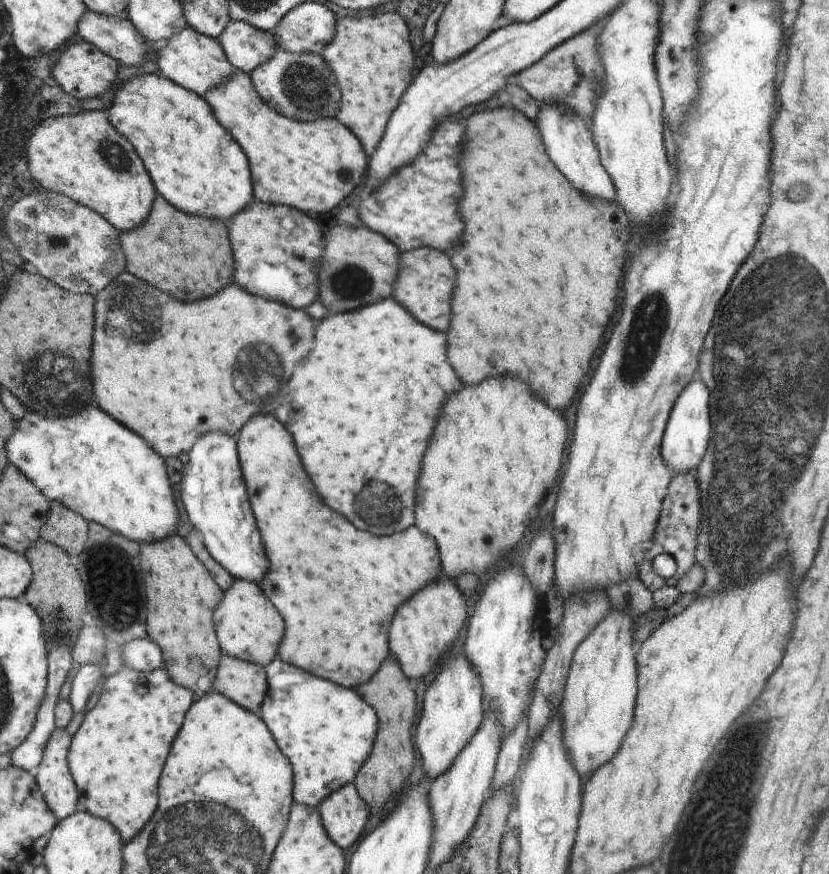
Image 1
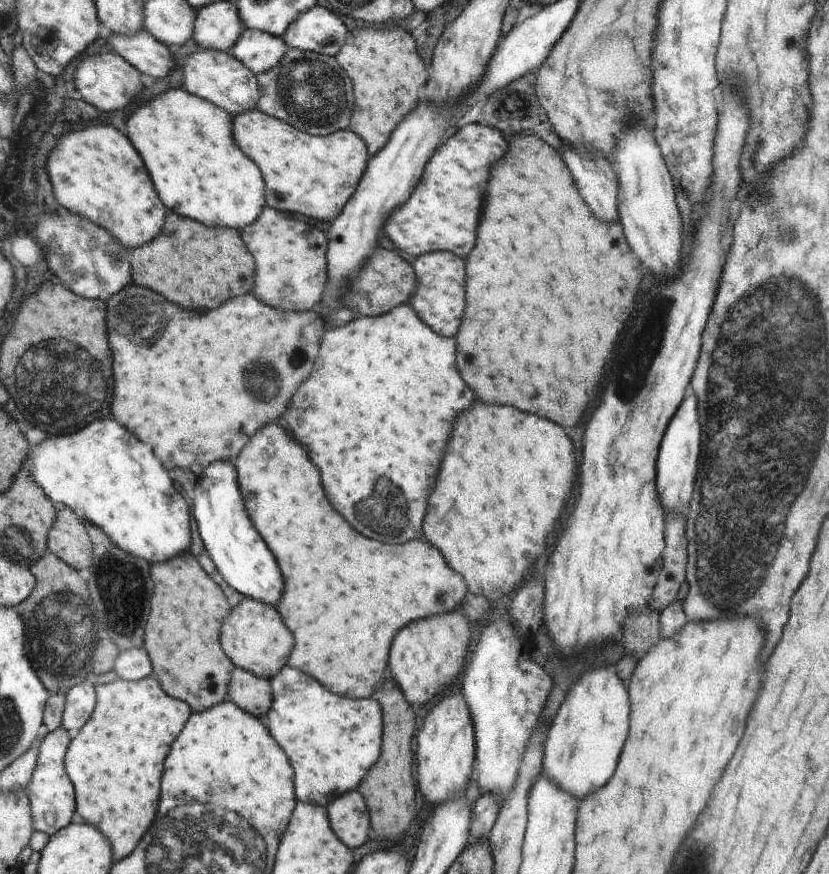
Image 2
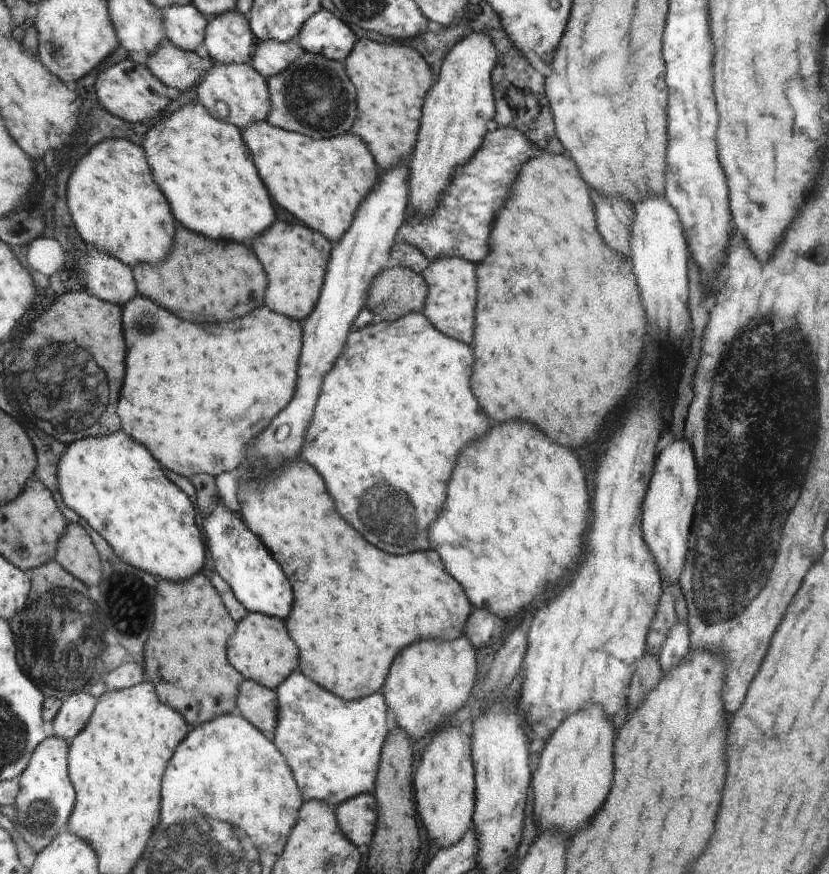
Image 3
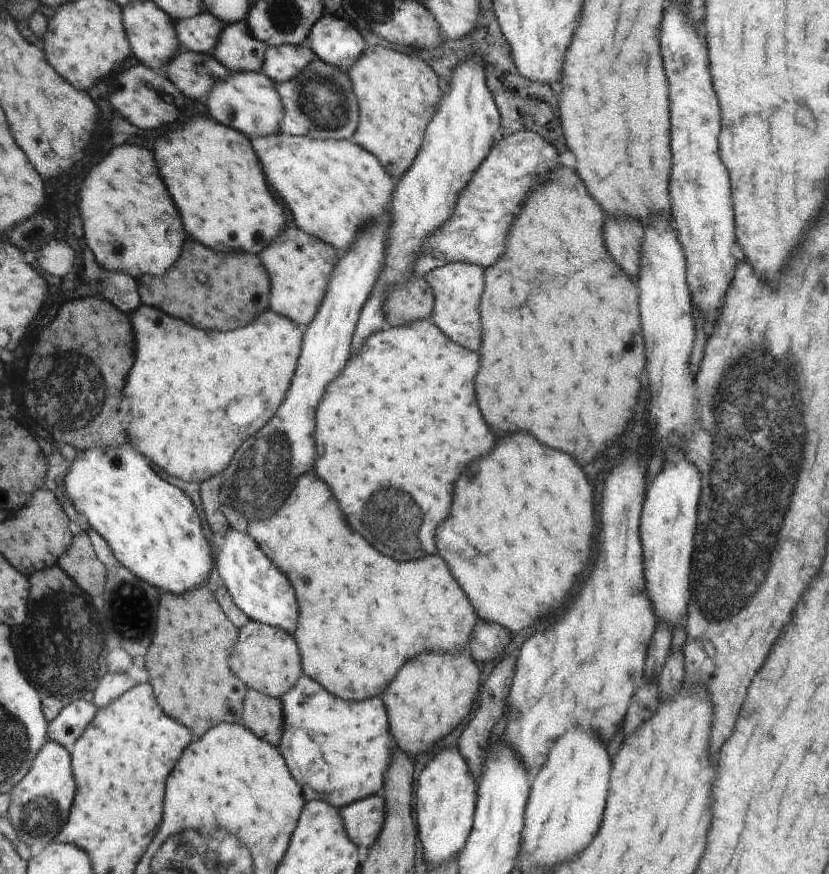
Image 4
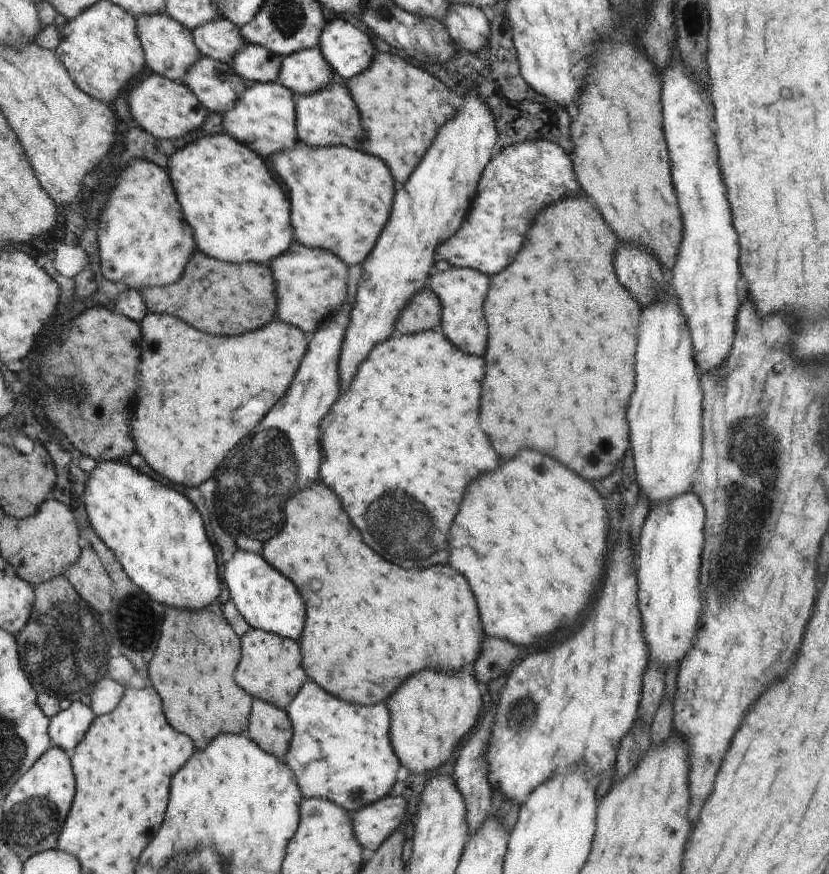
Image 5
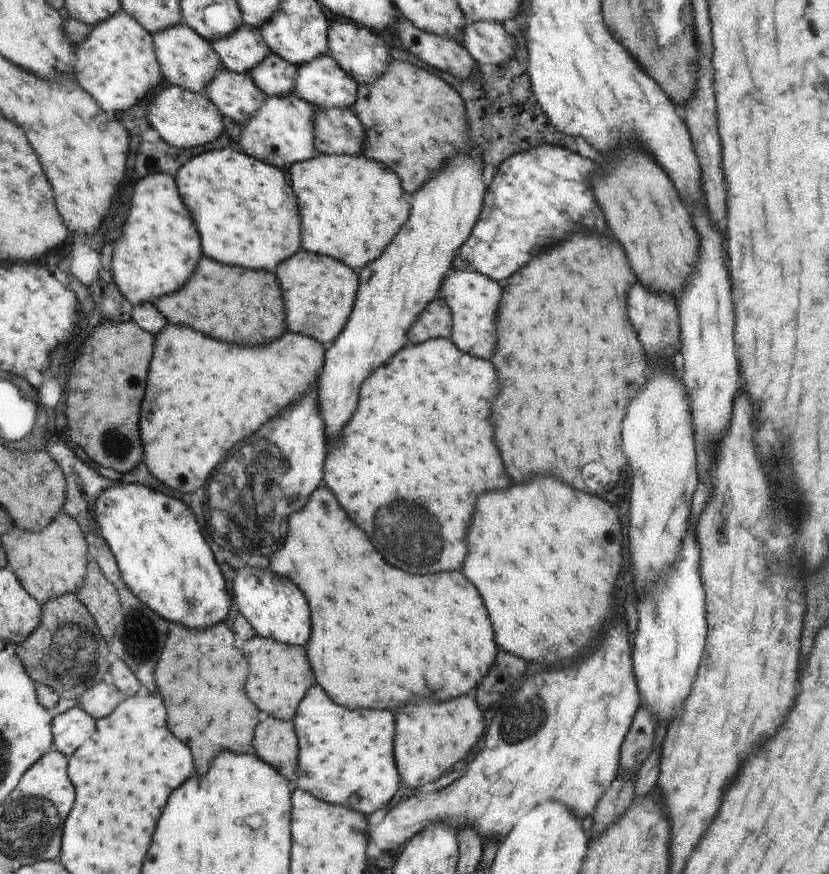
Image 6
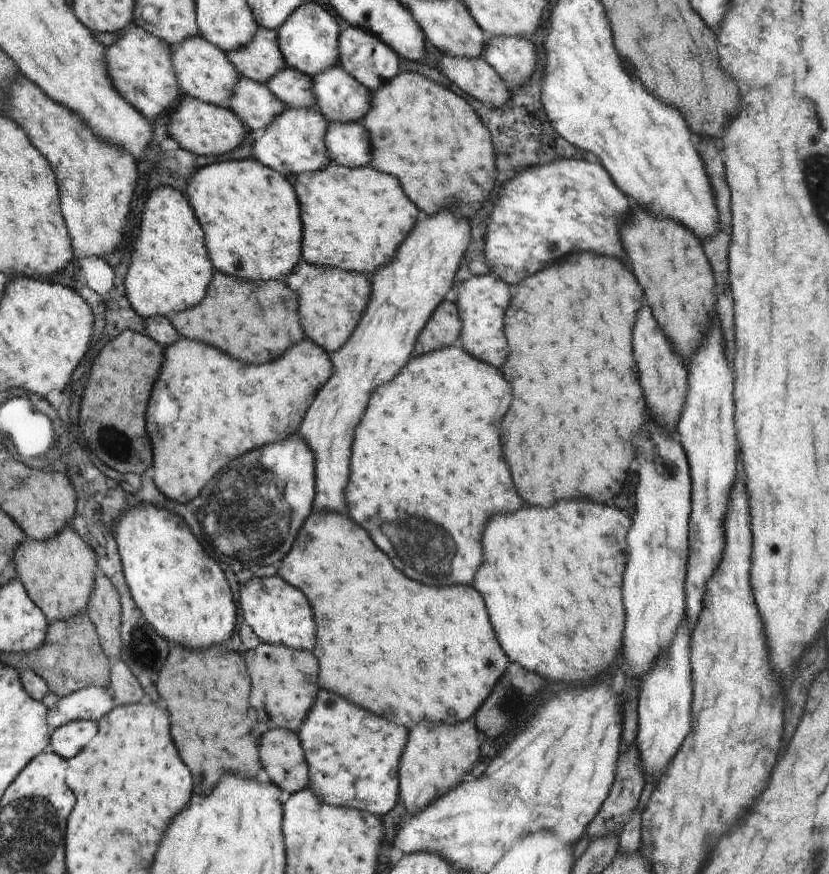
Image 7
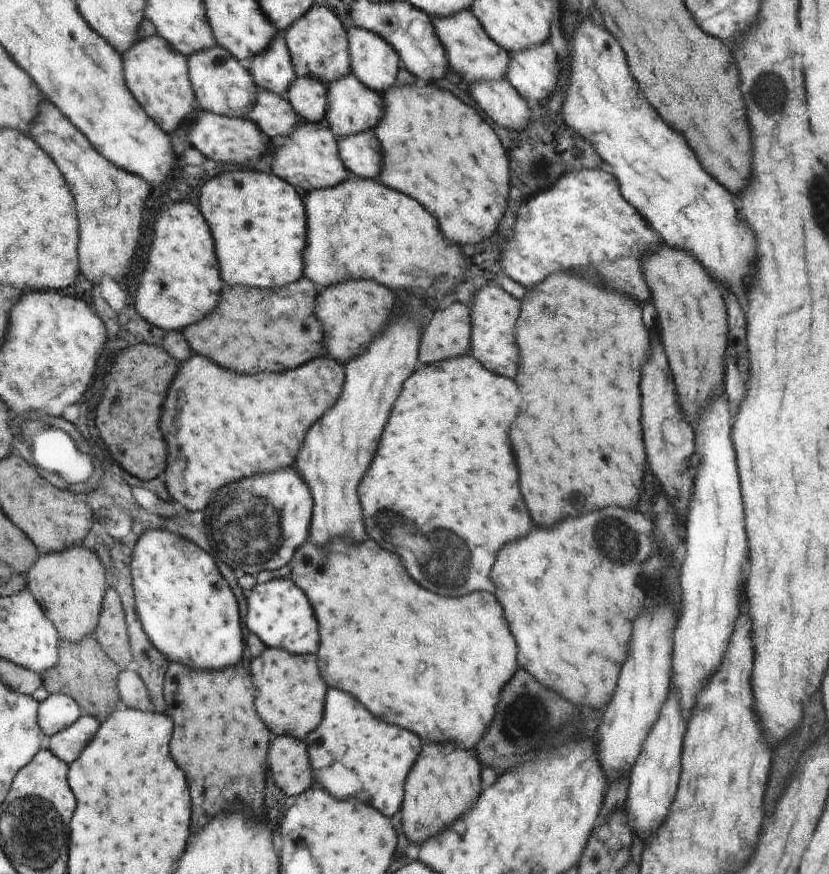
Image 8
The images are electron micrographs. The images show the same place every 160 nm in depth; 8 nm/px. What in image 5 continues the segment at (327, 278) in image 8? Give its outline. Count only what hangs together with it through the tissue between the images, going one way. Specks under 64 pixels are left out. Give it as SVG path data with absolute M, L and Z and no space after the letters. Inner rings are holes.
M298 140L297 146L280 150L269 161L274 164L282 182L288 186L290 198L294 198L294 230L298 230L298 242L308 247L334 250L333 254L349 267L359 267L370 258L368 254L374 248L376 238L381 237L382 230L389 223L388 216L393 210L393 174L380 158L343 145L309 146Z

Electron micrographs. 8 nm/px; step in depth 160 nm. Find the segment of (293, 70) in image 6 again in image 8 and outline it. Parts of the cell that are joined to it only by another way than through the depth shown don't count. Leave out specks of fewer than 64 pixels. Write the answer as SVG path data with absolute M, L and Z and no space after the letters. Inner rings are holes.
M296 76L293 85L281 97L304 121L321 123L328 113L328 86L318 79Z

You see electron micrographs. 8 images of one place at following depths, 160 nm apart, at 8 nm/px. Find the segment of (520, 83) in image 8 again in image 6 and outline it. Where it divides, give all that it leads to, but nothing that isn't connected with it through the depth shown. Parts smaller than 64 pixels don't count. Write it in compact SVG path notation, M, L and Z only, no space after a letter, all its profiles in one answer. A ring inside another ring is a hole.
M490 20L467 23L462 30L462 44L482 66L506 66L516 50L516 40L505 32L502 23Z

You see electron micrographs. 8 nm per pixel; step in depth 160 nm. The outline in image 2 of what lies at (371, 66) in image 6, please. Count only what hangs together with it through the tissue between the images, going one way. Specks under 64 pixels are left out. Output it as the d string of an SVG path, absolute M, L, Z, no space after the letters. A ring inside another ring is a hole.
M319 5L313 6L312 9L302 13L296 21L290 24L289 28L286 29L284 41L290 48L336 56L346 42L346 28L340 22L340 18L336 16L336 12L332 14L330 8L322 8Z

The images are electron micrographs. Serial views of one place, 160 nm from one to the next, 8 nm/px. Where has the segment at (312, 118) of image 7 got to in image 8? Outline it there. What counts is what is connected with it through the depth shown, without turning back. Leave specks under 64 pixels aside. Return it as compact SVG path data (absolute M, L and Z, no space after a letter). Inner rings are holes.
M300 119L296 130L286 140L278 141L279 148L274 150L271 163L272 174L285 179L291 186L308 192L310 189L332 188L349 178L349 172L341 162L337 148L338 137L321 122L309 122Z

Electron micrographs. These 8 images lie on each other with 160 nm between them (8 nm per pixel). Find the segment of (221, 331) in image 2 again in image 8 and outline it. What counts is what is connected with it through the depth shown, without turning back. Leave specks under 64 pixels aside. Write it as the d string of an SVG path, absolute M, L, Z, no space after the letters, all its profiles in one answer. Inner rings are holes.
M193 353L186 362L180 364L180 369L177 371L177 375L173 379L173 383L166 394L164 409L161 411L160 428L169 450L168 465L162 477L165 480L169 500L178 503L185 511L201 512L206 509L206 506L209 506L210 502L213 502L214 498L217 498L222 486L230 485L230 482L236 483L236 480L242 480L242 478L248 478L248 476L254 476L254 474L278 472L278 470L284 470L286 466L290 468L290 466L294 464L294 460L297 461L297 455L300 453L301 447L305 443L305 438L308 436L309 430L313 427L314 422L319 421L337 405L338 398L342 395L344 385L344 366L328 355L314 358L313 361L306 362L305 365L300 366L298 370L284 372L284 374L262 372L262 374L254 374L254 376L240 376L240 374L234 374L234 372L224 370L224 368L214 362L212 358L206 358L205 355Z

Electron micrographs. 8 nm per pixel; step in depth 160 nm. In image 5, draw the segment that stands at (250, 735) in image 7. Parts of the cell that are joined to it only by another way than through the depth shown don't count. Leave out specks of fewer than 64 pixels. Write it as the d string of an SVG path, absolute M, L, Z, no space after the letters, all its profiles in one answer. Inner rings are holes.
M214 604L208 606L202 612L184 612L184 620L172 622L172 608L166 612L164 626L162 626L162 638L158 642L158 648L150 660L150 680L158 694L162 694L162 702L166 702L166 718L178 726L184 734L190 734L194 738L196 750L205 750L210 741L213 741L220 732L232 732L249 737L249 716L252 712L250 702L252 696L248 696L240 686L234 682L234 670L240 662L240 638L232 632L228 622L222 616L222 610ZM182 628L186 628L186 636L182 636L190 646L198 648L178 648L178 636L182 634Z

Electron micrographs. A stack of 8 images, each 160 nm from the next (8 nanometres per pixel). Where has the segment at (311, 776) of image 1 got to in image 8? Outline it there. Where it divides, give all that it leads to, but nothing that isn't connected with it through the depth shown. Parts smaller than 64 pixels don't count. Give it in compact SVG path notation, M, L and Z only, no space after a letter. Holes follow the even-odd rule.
M328 688L321 725L303 741L308 744L309 762L315 773L336 762L342 764L342 768L352 774L350 782L358 778L358 784L354 782L346 796L358 796L356 800L376 806L382 814L390 816L404 804L405 783L424 748L416 734L374 718L356 698L334 688Z

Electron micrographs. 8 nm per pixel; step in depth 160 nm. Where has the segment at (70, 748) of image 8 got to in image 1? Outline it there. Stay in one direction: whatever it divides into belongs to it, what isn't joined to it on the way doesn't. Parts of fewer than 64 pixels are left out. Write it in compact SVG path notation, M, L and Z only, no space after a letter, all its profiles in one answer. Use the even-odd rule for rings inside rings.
M82 665L78 672L76 672L73 680L69 701L73 708L73 714L84 712L86 704L90 700L90 696L95 691L94 688L98 686L100 679L103 678L102 665Z

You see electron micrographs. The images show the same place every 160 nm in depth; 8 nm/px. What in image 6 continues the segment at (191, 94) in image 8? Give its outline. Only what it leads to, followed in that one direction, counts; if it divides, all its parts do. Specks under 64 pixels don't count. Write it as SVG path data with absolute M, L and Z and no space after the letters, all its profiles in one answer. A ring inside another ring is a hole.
M121 12L105 22L92 26L85 42L76 44L77 56L73 74L82 90L97 99L106 113L120 114L146 98L156 84L162 82L152 34L132 16Z

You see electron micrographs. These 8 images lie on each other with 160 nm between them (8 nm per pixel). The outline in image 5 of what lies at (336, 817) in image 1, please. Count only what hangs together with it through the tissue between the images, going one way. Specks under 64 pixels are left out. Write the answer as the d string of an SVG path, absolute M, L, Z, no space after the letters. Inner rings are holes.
M387 795L361 810L352 812L353 832L357 842L372 851L381 846L404 825L407 801L401 796Z

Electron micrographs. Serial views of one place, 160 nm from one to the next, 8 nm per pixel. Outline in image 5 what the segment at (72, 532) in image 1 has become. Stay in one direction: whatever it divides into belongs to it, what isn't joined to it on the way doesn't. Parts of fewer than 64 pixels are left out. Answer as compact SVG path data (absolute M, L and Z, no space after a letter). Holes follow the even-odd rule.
M84 544L82 557L78 558L78 562L74 562L74 565L70 566L63 576L73 584L77 594L85 599L94 610L98 610L99 614L112 609L113 582L100 556L92 546Z

